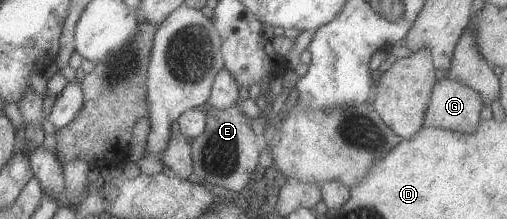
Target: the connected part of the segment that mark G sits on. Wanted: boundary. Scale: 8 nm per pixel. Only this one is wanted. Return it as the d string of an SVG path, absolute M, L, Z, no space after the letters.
M439 79L433 86L423 126L473 134L482 119L484 105L473 88L457 79Z

